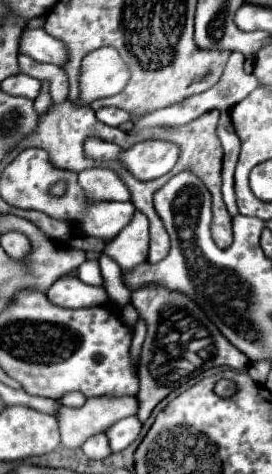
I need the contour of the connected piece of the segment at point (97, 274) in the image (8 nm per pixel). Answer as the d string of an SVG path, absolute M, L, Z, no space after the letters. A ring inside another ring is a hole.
M86 261L86 263L82 263L78 267L78 277L84 283L96 285L96 287L104 287L104 277L102 277L102 271L100 271L98 261Z

